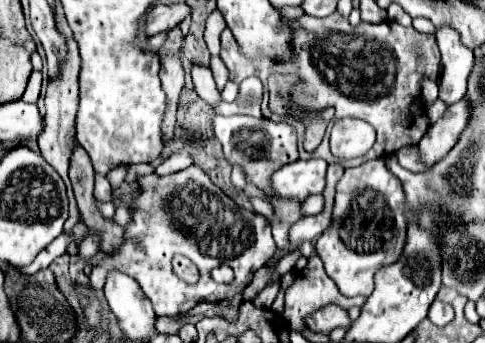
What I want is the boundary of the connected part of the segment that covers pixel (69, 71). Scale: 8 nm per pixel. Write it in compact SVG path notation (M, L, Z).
M67 40L67 64L61 72L61 76L51 82L47 86L47 94L45 94L45 108L47 108L47 114L43 118L43 130L41 130L41 136L39 136L39 150L43 154L43 158L61 174L61 178L65 180L67 184L67 194L69 194L69 204L71 204L71 214L65 222L65 232L69 234L71 228L79 222L79 210L77 210L77 204L75 204L75 198L73 198L73 192L71 192L71 182L69 182L69 176L67 176L67 168L69 168L69 156L73 152L73 136L75 136L75 114L77 114L77 94L79 94L79 86L77 86L77 76L79 76L79 50L77 50L77 42L75 40Z

